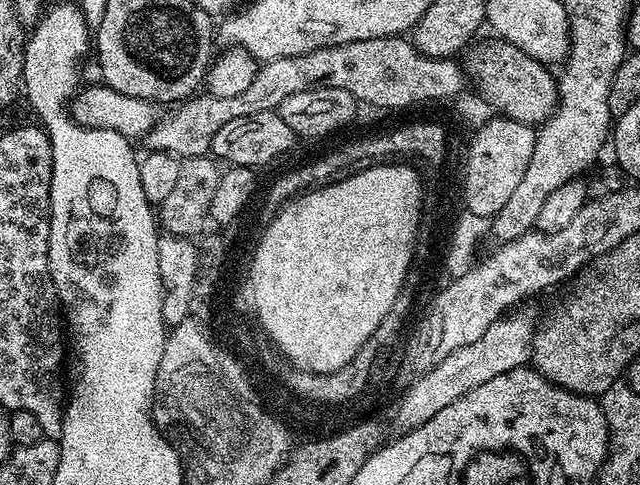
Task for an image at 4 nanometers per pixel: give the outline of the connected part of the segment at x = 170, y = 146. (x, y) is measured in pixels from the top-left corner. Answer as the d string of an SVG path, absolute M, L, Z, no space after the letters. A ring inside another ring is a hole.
M386 35L384 39L368 39L346 43L344 47L324 47L306 55L279 57L262 62L257 68L255 81L245 92L235 97L215 97L197 93L184 100L174 115L158 118L143 139L150 151L166 151L178 159L196 155L209 155L215 133L223 125L238 117L251 117L251 113L277 111L291 93L303 93L312 87L347 89L358 104L370 103L370 108L409 107L412 103L425 103L428 99L456 100L466 86L467 76L456 58L436 59L419 53L408 38ZM464 85L464 86L463 86ZM202 94L202 95L201 95Z

